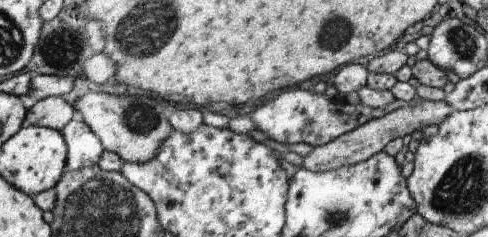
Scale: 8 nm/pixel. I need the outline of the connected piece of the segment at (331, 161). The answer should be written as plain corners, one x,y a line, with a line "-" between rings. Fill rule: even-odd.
420,99
406,106
400,106
380,118
368,119
366,123
326,144
313,147
310,153
302,157
301,167
310,172
324,172
365,161
382,151
391,140
401,139
406,134
410,135
414,130
420,130
424,126
431,124
438,126
448,115
452,114
452,111
454,110
451,105
442,99
439,101

